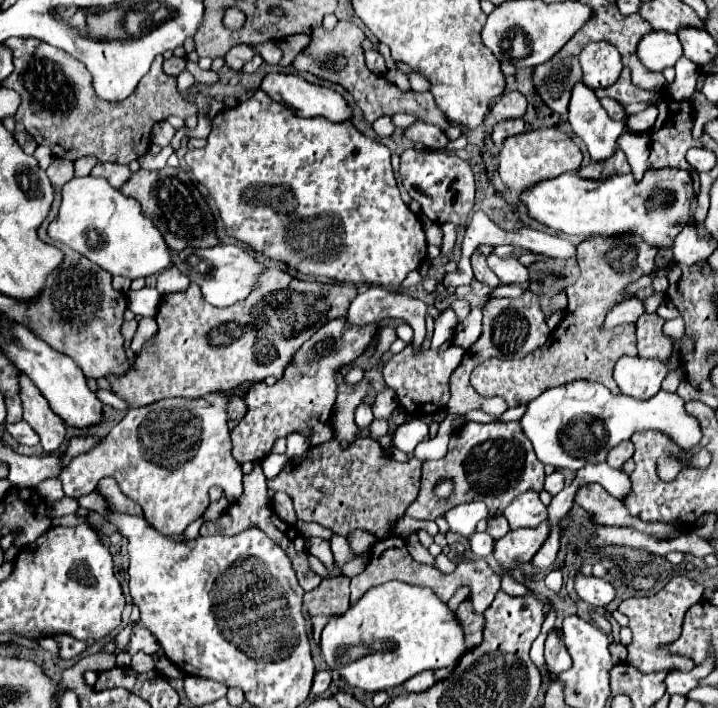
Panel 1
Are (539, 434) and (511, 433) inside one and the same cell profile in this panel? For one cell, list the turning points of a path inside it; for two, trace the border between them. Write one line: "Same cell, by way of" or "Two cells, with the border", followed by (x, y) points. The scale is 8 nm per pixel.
Two cells, with the border (519, 421), (524, 434), (530, 439), (534, 447), (535, 455), (545, 465)

